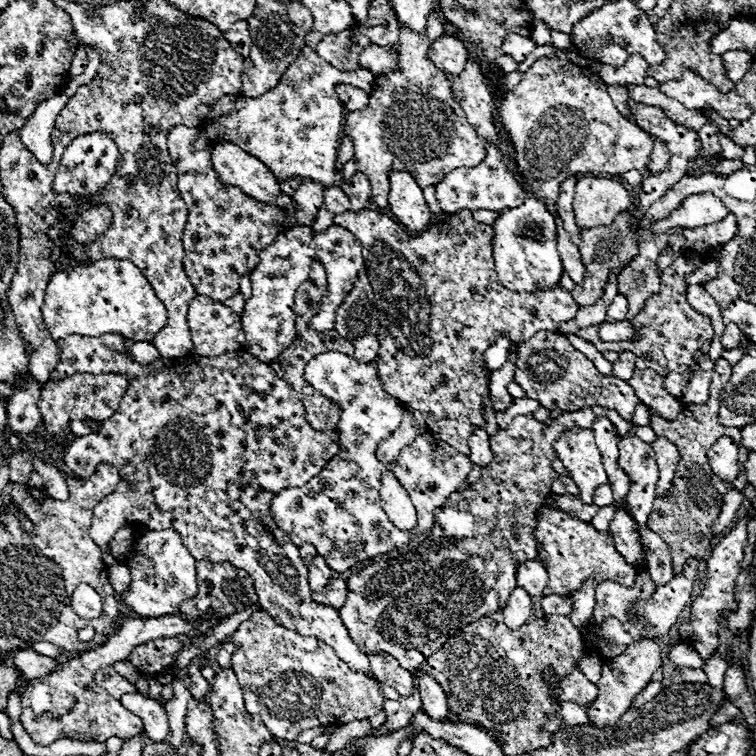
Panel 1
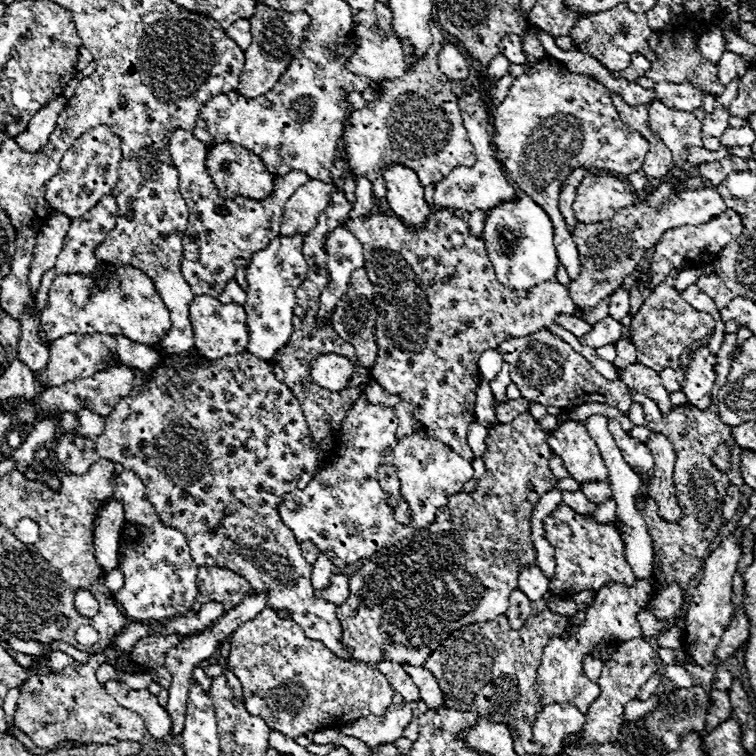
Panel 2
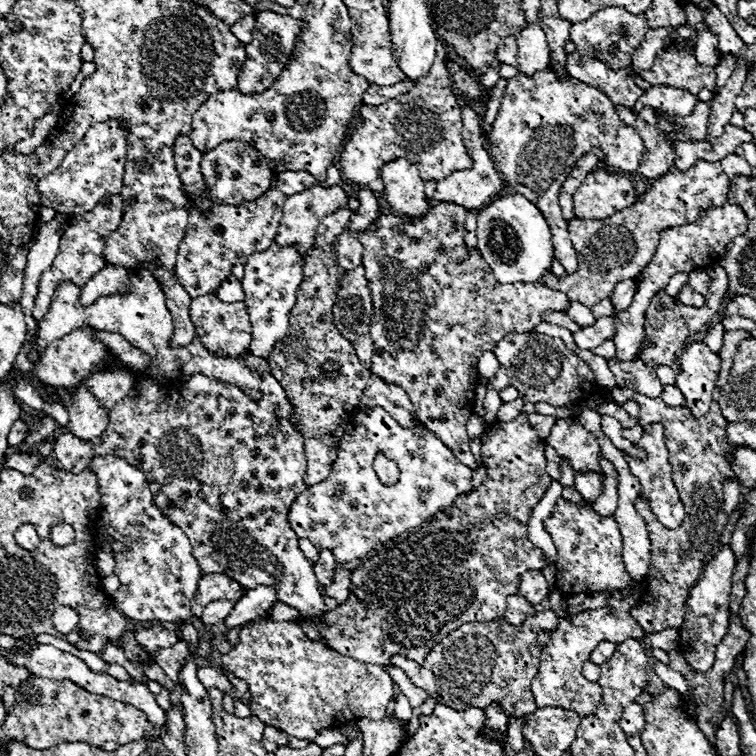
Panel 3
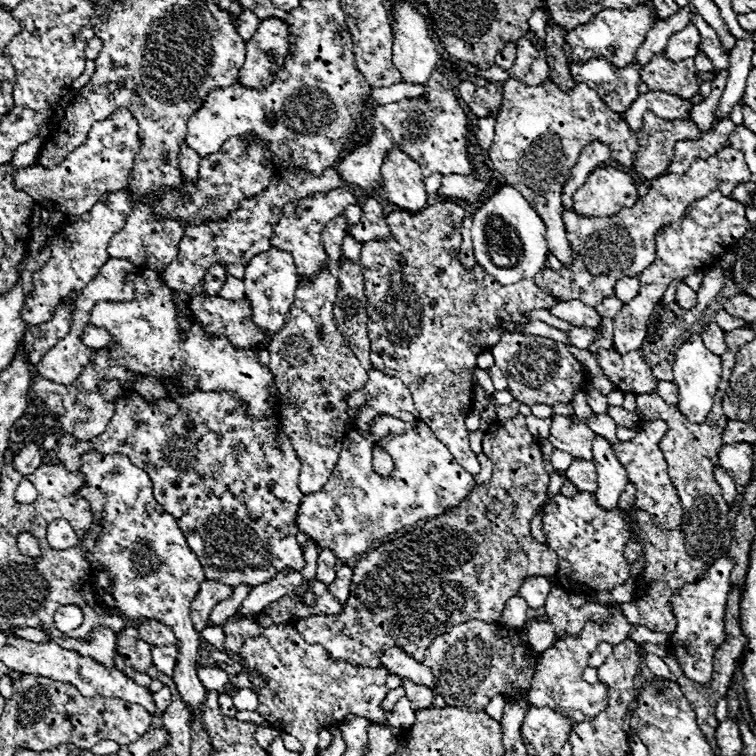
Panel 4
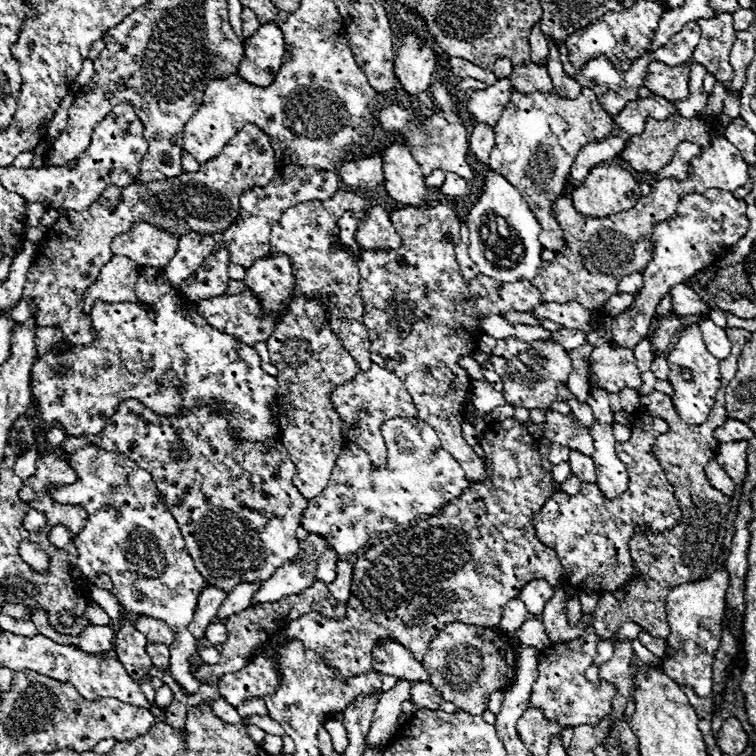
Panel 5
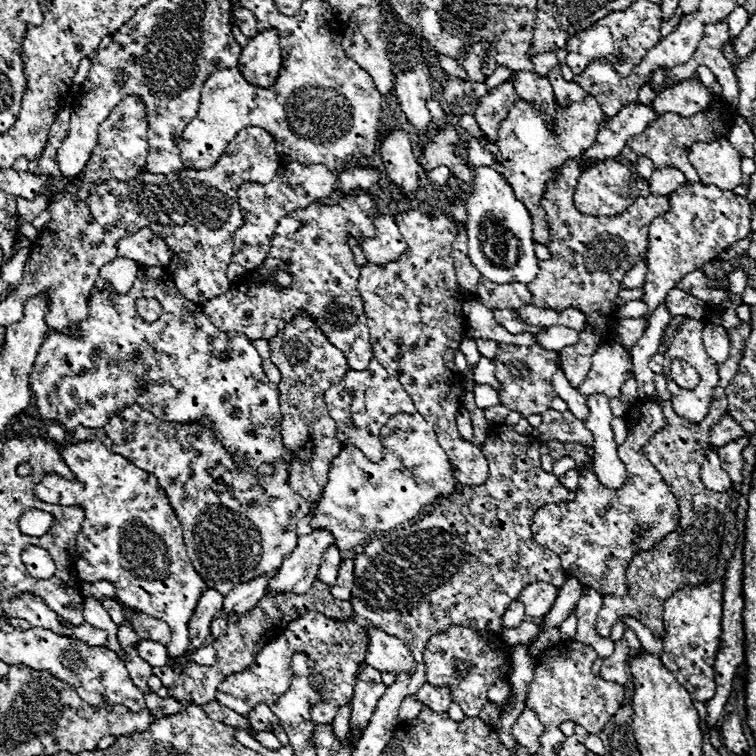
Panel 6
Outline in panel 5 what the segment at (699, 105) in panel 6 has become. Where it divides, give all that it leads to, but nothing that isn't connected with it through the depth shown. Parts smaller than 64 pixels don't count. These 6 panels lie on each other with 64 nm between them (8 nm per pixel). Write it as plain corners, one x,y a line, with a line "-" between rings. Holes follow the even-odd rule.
694,64
692,72
690,72
690,78
688,78
688,88
690,88
688,98
684,98
684,100
674,100
674,102
672,102
672,104
676,106
676,110
678,110
680,116
692,118
692,116
700,114
700,112
706,108
710,94
708,94
708,92
704,90
704,86
702,86
704,74
706,74
706,68

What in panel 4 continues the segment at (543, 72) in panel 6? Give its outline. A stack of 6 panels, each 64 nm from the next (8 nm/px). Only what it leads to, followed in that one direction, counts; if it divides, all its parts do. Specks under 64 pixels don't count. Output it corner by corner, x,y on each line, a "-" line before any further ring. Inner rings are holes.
536,10
530,18
530,30
534,32
534,36
540,44
544,44
544,40
546,40
546,30
544,28
546,28
546,14
544,14
544,10

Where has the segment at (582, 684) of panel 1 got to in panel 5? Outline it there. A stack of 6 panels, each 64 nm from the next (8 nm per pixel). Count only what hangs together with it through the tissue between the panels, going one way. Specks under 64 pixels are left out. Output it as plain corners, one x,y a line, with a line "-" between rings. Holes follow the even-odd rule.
588,628
584,636
572,640
570,646
562,642
550,646
550,650
544,650
542,658
538,660
538,678
532,686
530,706
542,710
544,716
548,716
548,720
554,720
560,726
596,726
604,716
612,714
612,698
616,696
616,686
604,680
590,682
586,678
586,668
594,662
598,640
600,636
594,632
594,628

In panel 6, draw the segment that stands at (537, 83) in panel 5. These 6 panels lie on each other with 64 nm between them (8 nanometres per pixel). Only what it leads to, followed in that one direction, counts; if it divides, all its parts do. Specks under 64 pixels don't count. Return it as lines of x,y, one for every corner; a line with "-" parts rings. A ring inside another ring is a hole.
520,70
520,72
516,72
514,88
522,100
534,102
548,116
554,114
554,110
556,110
554,94
552,94
552,86
550,86
548,78
536,76
534,72
528,72
528,70

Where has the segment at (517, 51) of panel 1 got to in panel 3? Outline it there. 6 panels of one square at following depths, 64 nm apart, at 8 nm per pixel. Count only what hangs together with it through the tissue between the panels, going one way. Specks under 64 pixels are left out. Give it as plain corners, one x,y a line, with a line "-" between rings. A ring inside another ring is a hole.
508,36
500,42
500,48
496,52
496,58
502,62
502,64
508,64
508,66
516,66
518,60
516,60
516,54
518,54
518,46
516,46
516,40
514,36

